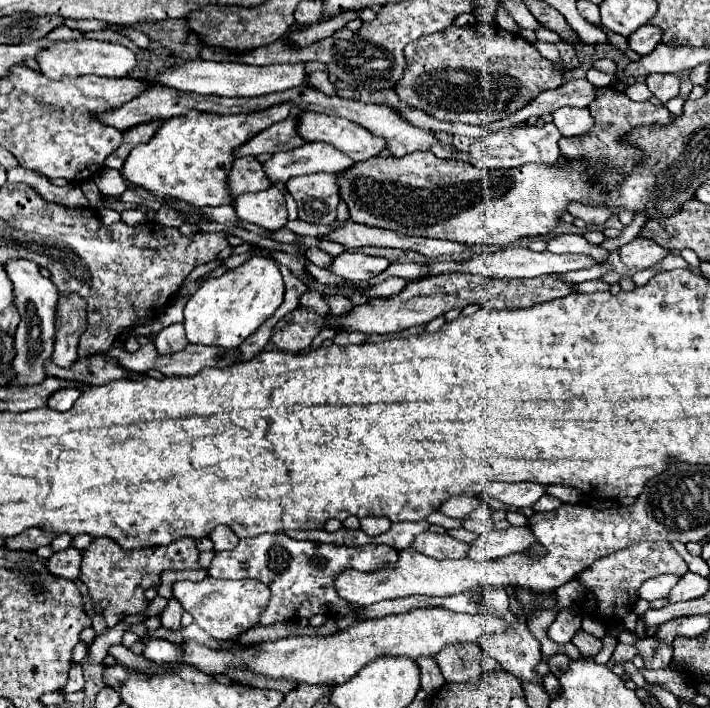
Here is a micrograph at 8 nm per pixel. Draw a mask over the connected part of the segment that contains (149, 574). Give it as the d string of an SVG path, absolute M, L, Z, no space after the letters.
M96 538L94 544L90 544L84 550L80 580L88 584L88 592L98 600L110 600L110 606L106 608L106 622L108 626L114 626L120 622L120 614L142 614L150 606L144 592L150 586L158 586L158 576L164 570L198 570L198 548L193 538L178 538L178 542L172 542L170 546L150 546L146 550L122 550L118 542L112 538Z

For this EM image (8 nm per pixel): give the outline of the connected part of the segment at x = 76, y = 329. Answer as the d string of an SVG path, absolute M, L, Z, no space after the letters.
M60 294L58 302L58 334L52 362L60 368L70 368L78 356L78 340L86 326L86 300L78 294Z

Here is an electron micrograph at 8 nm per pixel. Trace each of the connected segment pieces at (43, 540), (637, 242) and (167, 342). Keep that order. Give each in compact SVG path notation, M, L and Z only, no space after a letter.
M24 530L22 534L14 536L14 538L8 538L6 540L6 546L10 550L36 550L40 546L46 546L54 540L54 534L44 534L44 530Z
M634 238L630 244L620 248L620 260L628 268L634 268L638 272L660 264L668 254L670 250L658 246L654 240L648 238Z
M182 322L164 328L154 338L154 346L158 348L160 354L174 354L174 352L184 350L188 346L188 342L186 342L186 332L182 330Z

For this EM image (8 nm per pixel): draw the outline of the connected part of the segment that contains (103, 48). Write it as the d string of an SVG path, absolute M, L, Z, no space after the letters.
M82 38L82 40L76 40L76 42L56 42L56 44L50 44L46 50L42 50L38 54L38 64L40 64L40 70L46 78L50 80L62 80L62 78L78 78L78 76L86 76L86 74L92 74L92 76L128 76L138 60L136 56L122 44L118 42L102 42L102 40L88 40L88 38Z

